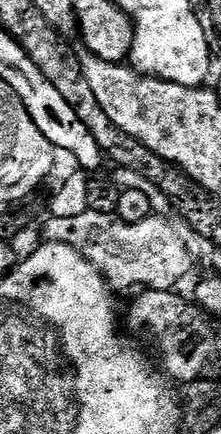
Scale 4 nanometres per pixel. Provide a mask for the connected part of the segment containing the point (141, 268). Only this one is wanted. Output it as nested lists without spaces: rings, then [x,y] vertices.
[[[86,211],[78,217],[51,217],[43,239],[49,244],[65,244],[78,250],[99,270],[113,289],[132,288],[135,284],[153,292],[167,292],[188,276],[194,256],[188,252],[177,225],[163,215],[153,214],[142,222],[127,224],[115,214]]]

